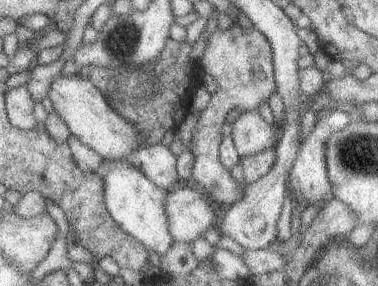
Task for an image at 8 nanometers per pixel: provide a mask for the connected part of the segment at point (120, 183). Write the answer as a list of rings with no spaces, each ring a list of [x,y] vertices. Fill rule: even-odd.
[[[103,159],[100,171],[103,201],[110,218],[120,227],[120,230],[139,242],[147,251],[151,250],[158,256],[162,256],[174,244],[164,214],[167,191],[154,186],[134,166],[126,164],[122,159]]]

